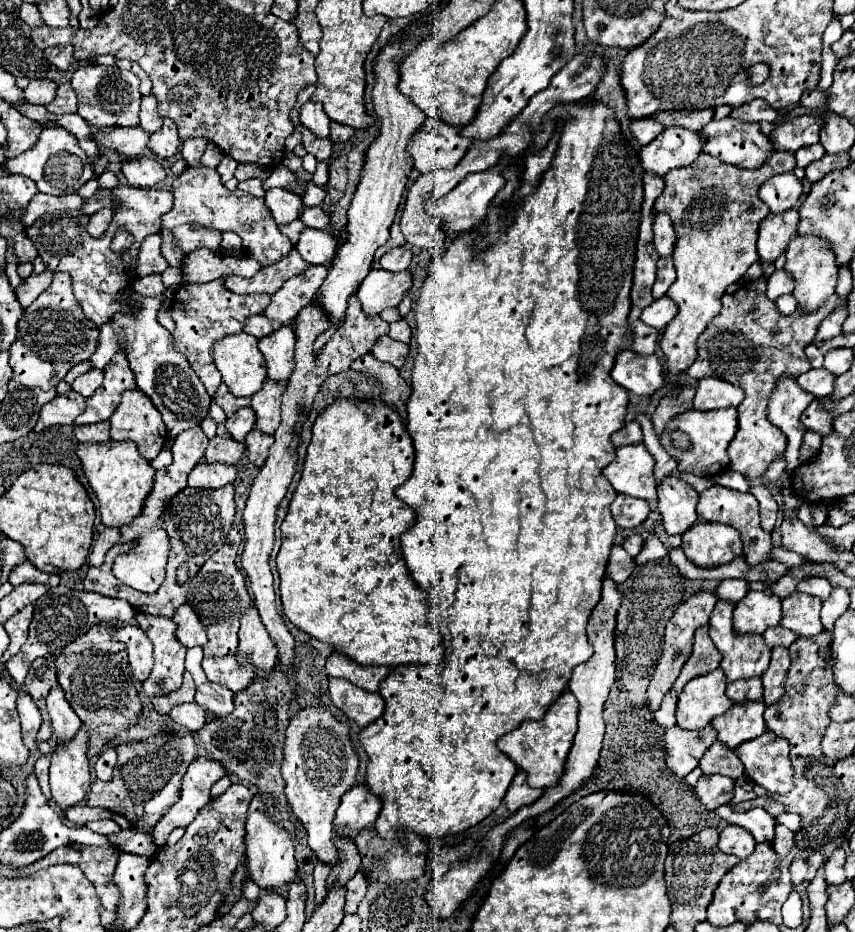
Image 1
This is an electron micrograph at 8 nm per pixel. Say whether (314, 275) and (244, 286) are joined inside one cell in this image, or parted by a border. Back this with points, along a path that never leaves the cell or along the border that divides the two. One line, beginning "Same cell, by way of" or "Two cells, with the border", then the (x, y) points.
Two cells, with the border (271, 296), (277, 293), (286, 284), (286, 281), (296, 277), (297, 274), (304, 273), (309, 265)

